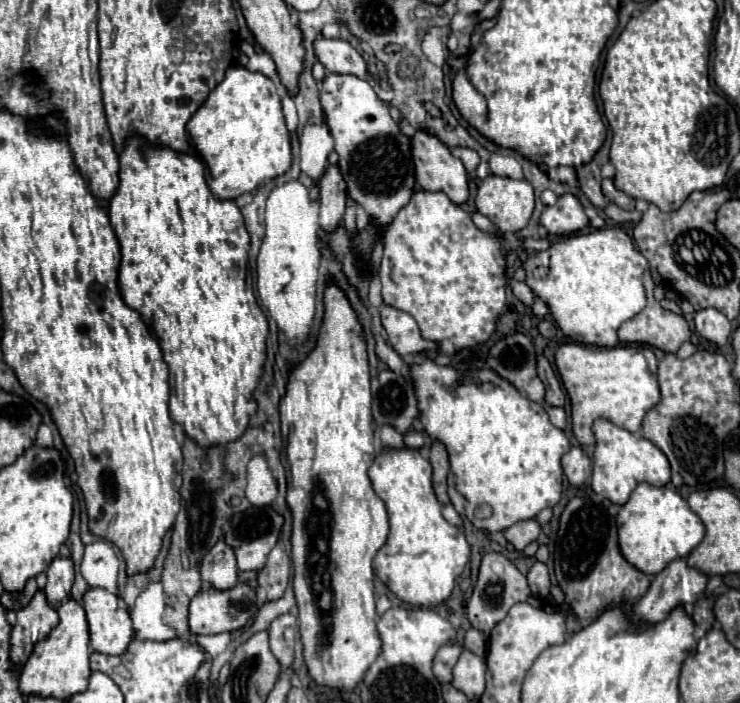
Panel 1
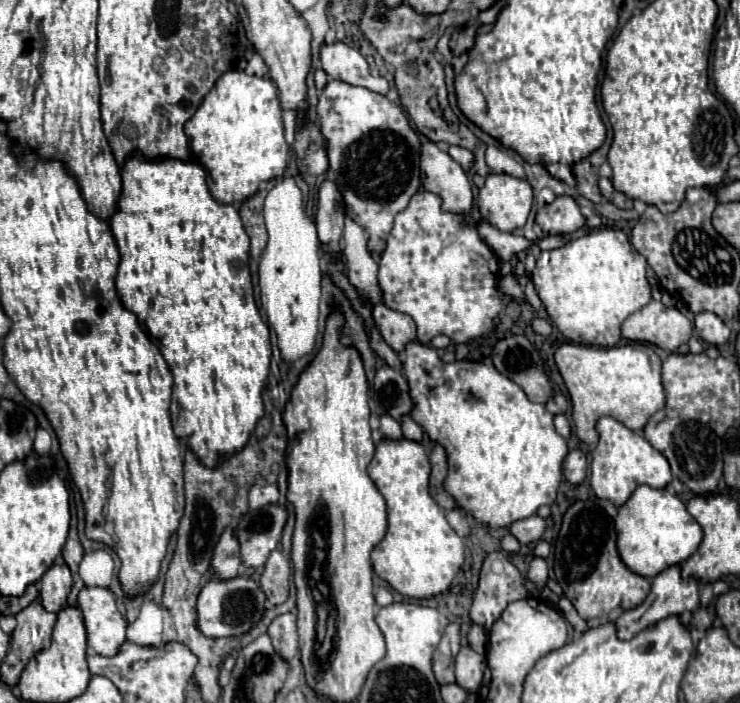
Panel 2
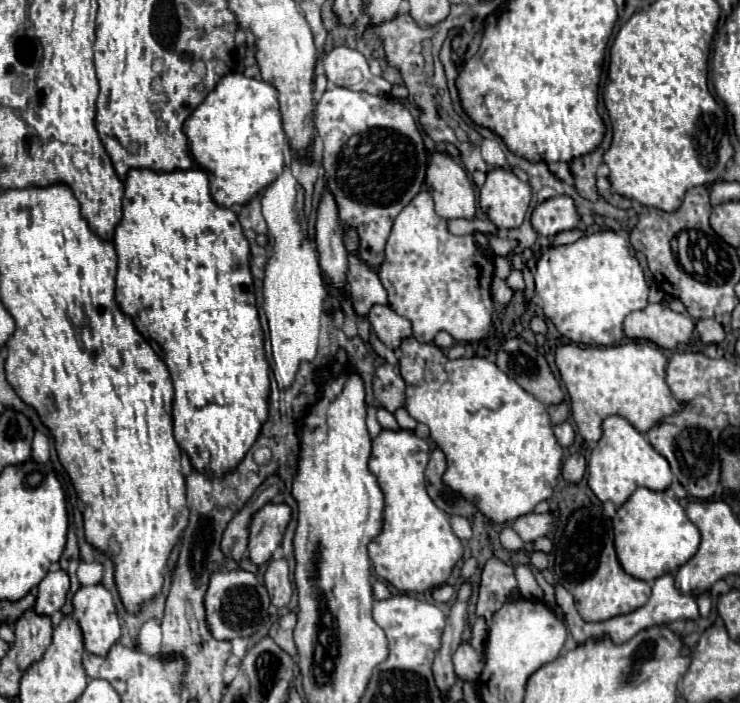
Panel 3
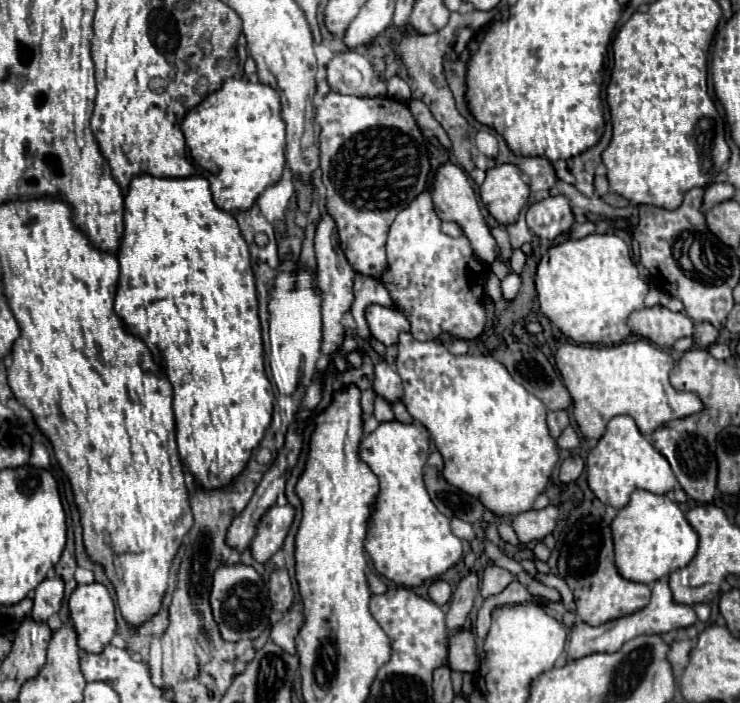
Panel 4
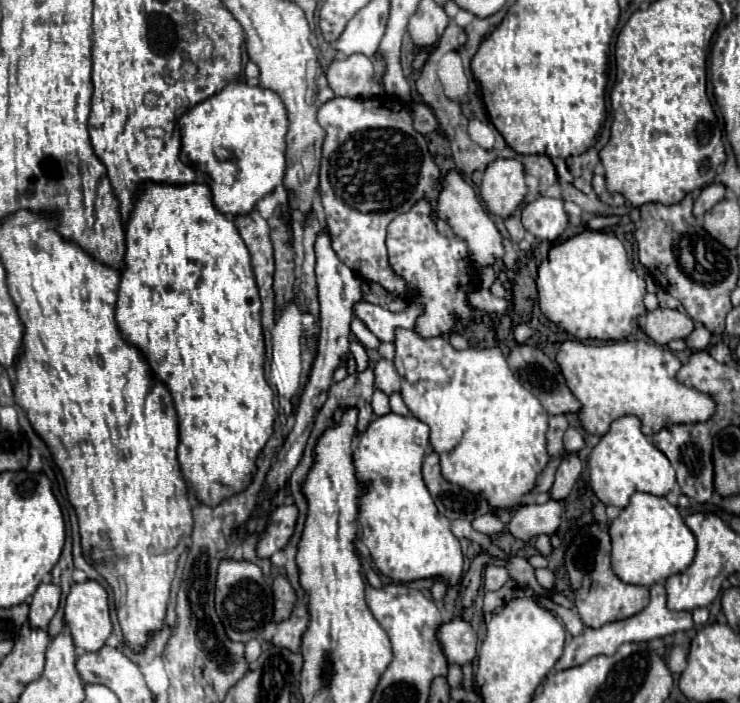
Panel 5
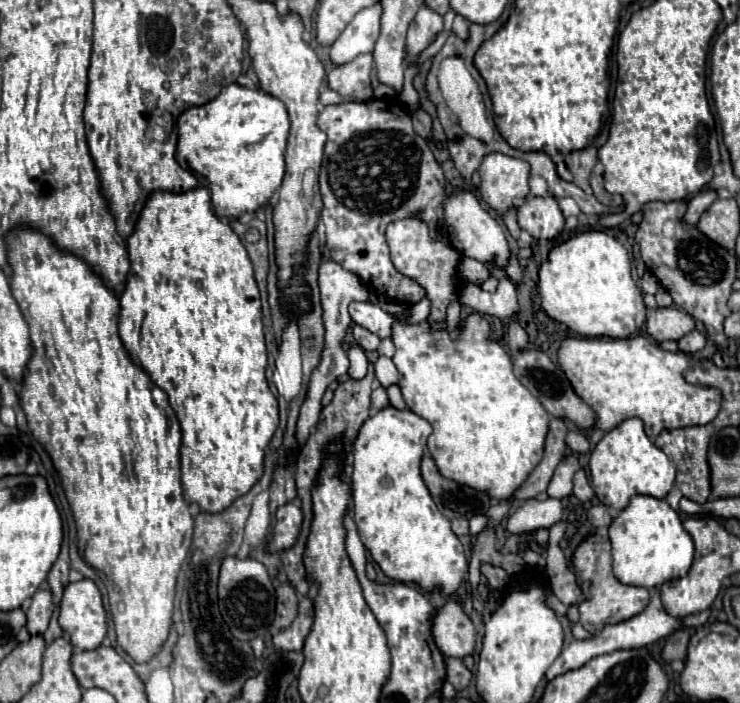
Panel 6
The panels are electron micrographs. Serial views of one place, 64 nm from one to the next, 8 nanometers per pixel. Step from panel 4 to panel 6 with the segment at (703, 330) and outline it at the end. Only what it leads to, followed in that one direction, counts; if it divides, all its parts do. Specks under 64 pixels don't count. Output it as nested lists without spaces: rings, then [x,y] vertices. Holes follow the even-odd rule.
[[[692,330],[690,334],[682,336],[678,340],[678,350],[680,352],[688,352],[688,354],[696,354],[706,346],[706,336],[702,330]]]

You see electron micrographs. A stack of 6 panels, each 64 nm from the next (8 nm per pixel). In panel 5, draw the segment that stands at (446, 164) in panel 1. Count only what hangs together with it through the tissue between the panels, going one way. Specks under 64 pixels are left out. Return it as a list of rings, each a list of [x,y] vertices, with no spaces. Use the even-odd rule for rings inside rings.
[[[450,172],[446,176],[444,188],[438,196],[438,216],[446,220],[454,232],[456,238],[462,238],[468,246],[468,254],[474,262],[478,264],[488,264],[488,260],[496,260],[504,256],[504,246],[502,246],[502,234],[498,232],[496,224],[492,218],[484,212],[482,204],[478,202],[472,186],[468,186],[458,172]]]

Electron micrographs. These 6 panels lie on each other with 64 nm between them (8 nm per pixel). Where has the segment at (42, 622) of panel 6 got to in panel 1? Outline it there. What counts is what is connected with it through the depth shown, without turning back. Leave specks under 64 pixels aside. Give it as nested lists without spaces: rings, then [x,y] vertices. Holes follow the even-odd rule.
[[[54,558],[50,568],[46,570],[46,600],[52,608],[58,608],[62,602],[68,600],[70,588],[74,582],[74,564],[70,558]]]

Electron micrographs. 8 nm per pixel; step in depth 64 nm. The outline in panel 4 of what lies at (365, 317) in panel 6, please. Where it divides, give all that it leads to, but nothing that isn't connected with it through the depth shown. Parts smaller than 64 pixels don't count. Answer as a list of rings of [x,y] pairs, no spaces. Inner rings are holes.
[[[374,304],[374,306],[366,308],[364,316],[370,326],[372,336],[386,346],[398,342],[400,330],[410,330],[408,318],[396,308],[384,308],[384,306]]]

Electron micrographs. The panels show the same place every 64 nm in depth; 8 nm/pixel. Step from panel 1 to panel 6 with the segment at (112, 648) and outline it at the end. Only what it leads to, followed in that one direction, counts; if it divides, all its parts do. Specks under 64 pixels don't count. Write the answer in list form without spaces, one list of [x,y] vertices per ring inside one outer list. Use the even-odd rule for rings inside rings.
[[[88,578],[70,582],[60,602],[58,624],[78,650],[94,650],[106,636],[106,612],[96,584]]]

